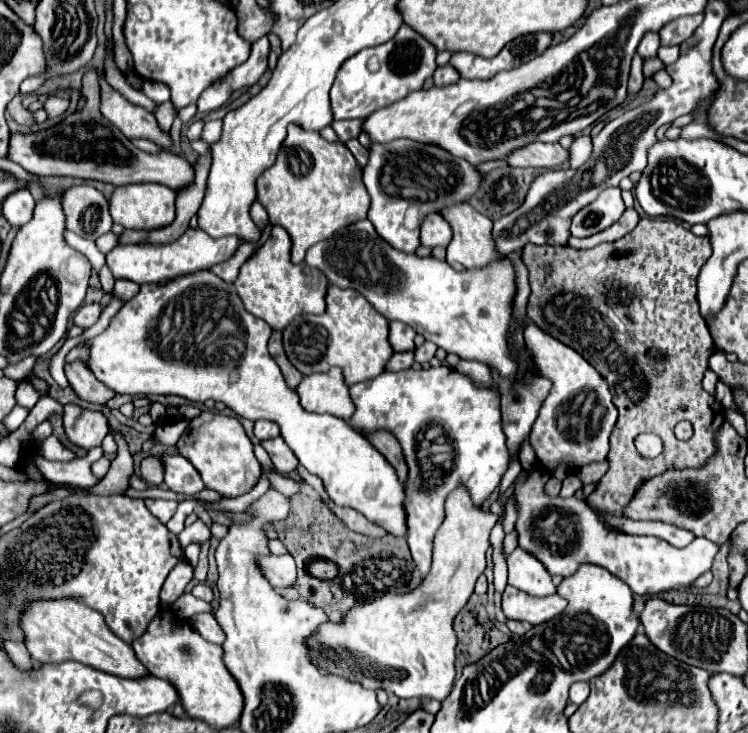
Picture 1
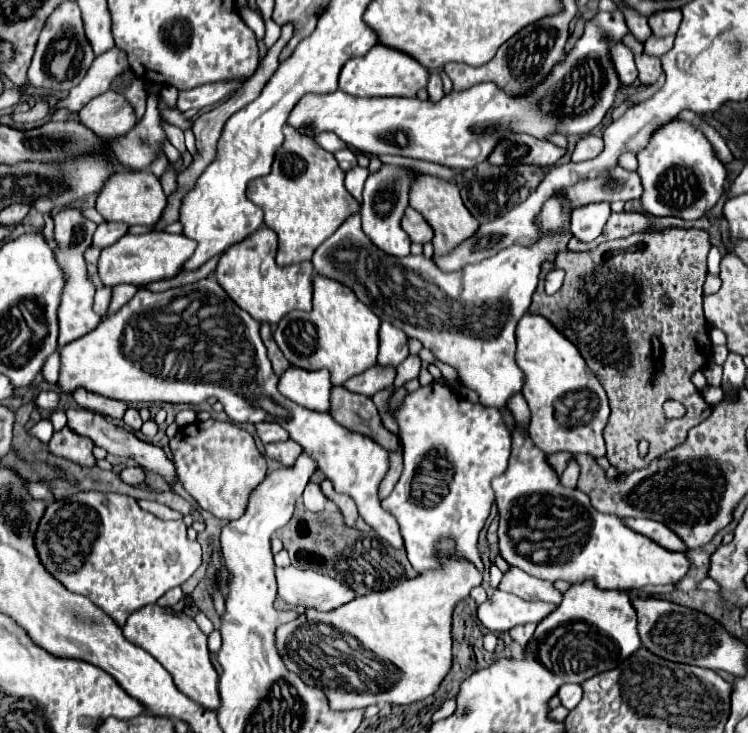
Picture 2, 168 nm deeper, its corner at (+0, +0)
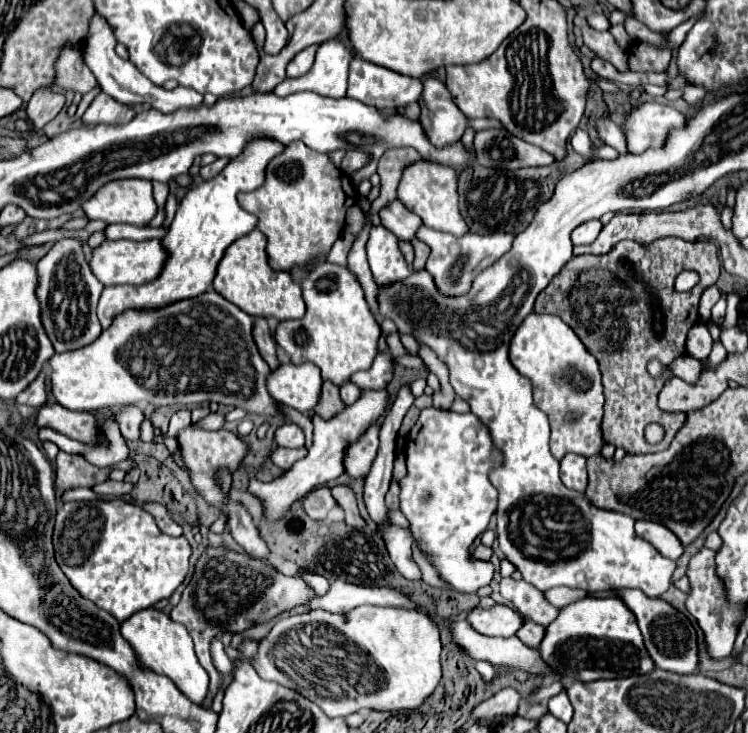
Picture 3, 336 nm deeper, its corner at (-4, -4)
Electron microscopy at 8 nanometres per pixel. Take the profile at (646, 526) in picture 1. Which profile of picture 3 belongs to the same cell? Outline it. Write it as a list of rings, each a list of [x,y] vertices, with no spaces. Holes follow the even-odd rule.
[[[638,520],[636,522],[636,534],[642,536],[644,540],[648,540],[662,556],[666,556],[670,560],[678,560],[684,552],[684,546],[680,544],[680,540],[662,524]]]

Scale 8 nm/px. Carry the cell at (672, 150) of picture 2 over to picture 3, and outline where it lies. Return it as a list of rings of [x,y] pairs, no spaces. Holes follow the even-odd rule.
[[[644,102],[628,112],[622,126],[626,130],[628,150],[642,154],[646,148],[662,148],[674,128],[686,128],[686,118],[662,102]]]

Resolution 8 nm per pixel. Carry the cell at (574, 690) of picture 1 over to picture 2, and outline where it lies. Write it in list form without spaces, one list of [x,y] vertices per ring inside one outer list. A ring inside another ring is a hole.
[[[564,684],[564,686],[556,692],[556,696],[560,698],[560,702],[562,702],[562,706],[564,706],[566,710],[572,710],[572,708],[582,700],[582,688],[580,688],[578,684]]]

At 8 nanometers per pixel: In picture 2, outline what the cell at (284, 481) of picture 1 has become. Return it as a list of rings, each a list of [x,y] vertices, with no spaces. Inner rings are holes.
[[[310,482],[310,484],[306,486],[306,492],[302,494],[302,502],[304,502],[304,506],[306,506],[310,512],[322,512],[326,500],[328,500],[328,498],[322,494],[320,484],[316,484],[316,482]]]

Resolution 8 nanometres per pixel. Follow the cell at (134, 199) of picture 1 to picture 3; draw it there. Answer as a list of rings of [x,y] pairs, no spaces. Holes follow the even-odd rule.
[[[114,180],[104,184],[82,208],[92,220],[136,226],[148,226],[158,212],[152,198],[152,182],[148,180]]]

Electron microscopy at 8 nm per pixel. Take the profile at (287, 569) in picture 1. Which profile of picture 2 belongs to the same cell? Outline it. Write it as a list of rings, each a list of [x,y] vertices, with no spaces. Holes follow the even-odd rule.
[[[294,566],[276,568],[276,580],[278,596],[292,606],[334,610],[356,598],[350,586],[312,570],[298,570]]]

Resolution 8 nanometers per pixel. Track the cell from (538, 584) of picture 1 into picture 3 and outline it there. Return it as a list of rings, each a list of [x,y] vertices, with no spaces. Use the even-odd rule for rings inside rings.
[[[514,578],[500,580],[500,594],[506,598],[522,616],[534,620],[542,626],[548,626],[558,616],[558,608],[554,608],[538,588],[534,590],[532,584]]]

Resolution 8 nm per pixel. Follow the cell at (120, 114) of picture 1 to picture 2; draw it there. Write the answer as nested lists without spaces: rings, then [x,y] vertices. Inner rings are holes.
[[[104,92],[92,98],[80,112],[80,122],[98,136],[120,136],[136,124],[136,114],[130,102],[116,92]]]

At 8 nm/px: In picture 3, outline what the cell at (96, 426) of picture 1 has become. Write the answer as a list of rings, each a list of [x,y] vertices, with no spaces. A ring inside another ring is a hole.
[[[58,452],[56,456],[56,494],[62,494],[68,488],[78,486],[96,486],[104,482],[110,474],[110,468],[94,468],[84,456]]]

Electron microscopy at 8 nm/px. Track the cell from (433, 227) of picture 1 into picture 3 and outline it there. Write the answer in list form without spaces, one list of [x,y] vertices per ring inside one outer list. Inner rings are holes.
[[[392,200],[380,210],[382,224],[394,232],[400,240],[414,240],[418,228],[422,226],[420,216],[414,216],[406,206],[402,206],[398,200]]]

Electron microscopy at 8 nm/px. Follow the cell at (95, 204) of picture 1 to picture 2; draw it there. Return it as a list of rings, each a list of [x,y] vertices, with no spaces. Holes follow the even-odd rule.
[[[64,208],[54,216],[54,240],[58,244],[58,250],[54,250],[56,262],[58,266],[62,266],[64,274],[66,274],[66,284],[64,290],[60,294],[60,306],[58,306],[58,326],[60,326],[60,334],[58,334],[58,346],[66,346],[72,340],[82,338],[84,334],[92,332],[98,322],[102,320],[94,310],[92,310],[92,302],[94,302],[94,284],[88,280],[88,272],[86,272],[86,262],[84,262],[84,250],[90,246],[92,242],[92,234],[96,230],[96,224],[86,220],[82,216],[80,210],[76,208]]]

